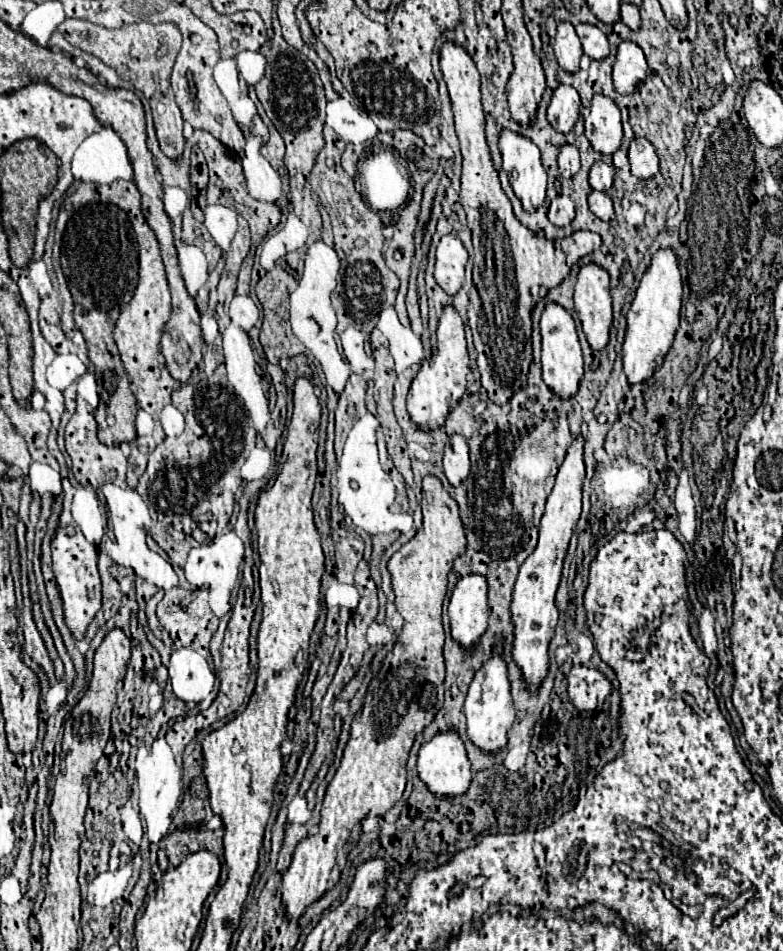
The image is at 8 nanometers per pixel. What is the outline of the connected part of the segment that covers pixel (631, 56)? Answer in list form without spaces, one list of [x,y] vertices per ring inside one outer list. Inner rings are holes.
[[[621,42],[613,64],[613,84],[619,94],[633,94],[647,76],[647,60],[635,42]]]

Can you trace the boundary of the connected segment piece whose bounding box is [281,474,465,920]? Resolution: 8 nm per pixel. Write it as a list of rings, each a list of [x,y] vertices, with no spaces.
[[[433,474],[425,476],[422,480],[421,509],[423,524],[417,534],[401,546],[389,560],[387,568],[393,578],[393,592],[395,592],[395,608],[403,616],[403,628],[397,636],[397,642],[393,650],[385,656],[383,666],[377,676],[373,676],[367,694],[365,704],[361,708],[359,718],[351,724],[351,738],[345,746],[345,754],[341,760],[339,770],[335,772],[335,778],[329,782],[323,808],[321,808],[321,820],[317,834],[309,834],[303,838],[293,852],[291,864],[283,874],[283,902],[287,906],[289,918],[299,918],[309,904],[313,904],[325,890],[331,890],[339,874],[347,862],[349,850],[357,844],[357,828],[363,818],[369,814],[381,816],[389,808],[393,808],[405,790],[405,764],[409,758],[409,750],[413,746],[415,736],[433,720],[437,710],[441,708],[441,688],[445,678],[445,660],[443,660],[443,644],[445,644],[445,630],[441,620],[441,606],[443,598],[447,594],[447,574],[453,566],[453,560],[463,554],[465,550],[465,528],[459,518],[459,506],[449,496],[449,492],[443,488],[441,480]]]

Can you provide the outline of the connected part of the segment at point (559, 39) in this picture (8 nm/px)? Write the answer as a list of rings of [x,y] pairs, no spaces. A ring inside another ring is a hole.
[[[561,22],[559,24],[553,48],[555,48],[557,62],[563,70],[575,72],[579,68],[579,58],[583,54],[583,48],[581,48],[579,36],[577,36],[575,28],[571,26],[571,22]]]

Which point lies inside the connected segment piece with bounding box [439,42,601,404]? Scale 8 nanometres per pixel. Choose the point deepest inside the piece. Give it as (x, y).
(503, 273)

